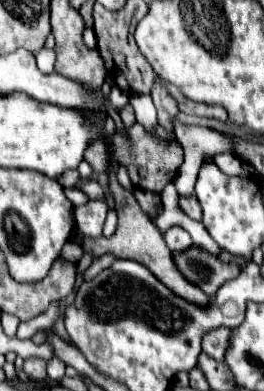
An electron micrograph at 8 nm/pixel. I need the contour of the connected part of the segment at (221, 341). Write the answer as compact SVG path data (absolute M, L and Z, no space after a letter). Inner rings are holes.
M225 327L205 333L205 337L203 337L203 351L207 355L211 355L213 359L223 361L225 349L229 347L229 337L231 337L231 331L225 329Z

